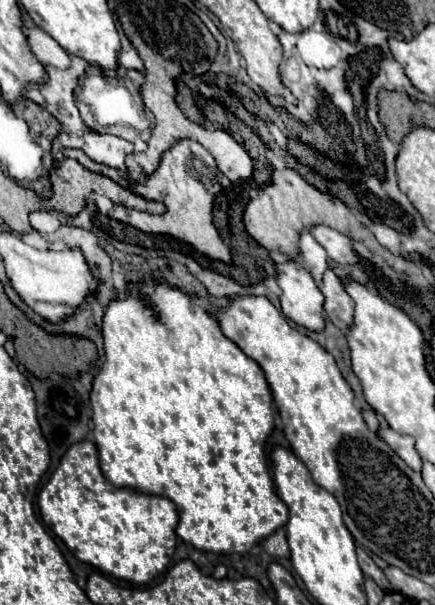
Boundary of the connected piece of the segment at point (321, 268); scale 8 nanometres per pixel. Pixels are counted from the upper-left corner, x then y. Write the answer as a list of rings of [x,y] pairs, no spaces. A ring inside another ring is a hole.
[[[309,232],[301,234],[299,248],[301,248],[301,260],[311,268],[313,280],[317,284],[321,284],[323,272],[327,270],[327,252],[325,252],[325,248],[321,248],[321,244],[317,244],[315,238]]]

